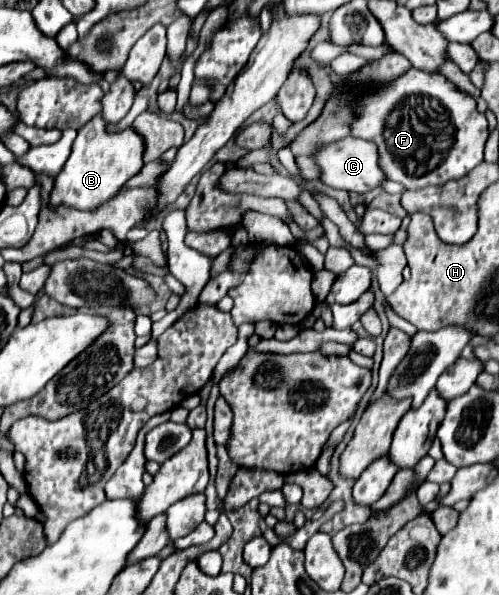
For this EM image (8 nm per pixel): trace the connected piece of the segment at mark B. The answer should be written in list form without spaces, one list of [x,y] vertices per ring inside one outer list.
[[[102,113],[94,115],[84,127],[78,129],[72,153],[64,169],[56,177],[56,187],[54,195],[50,197],[50,203],[66,203],[78,209],[98,207],[98,203],[104,203],[106,199],[114,197],[122,189],[122,183],[126,183],[126,179],[132,179],[138,173],[138,169],[142,169],[142,155],[144,139],[140,133],[136,133],[134,127],[108,133]]]

